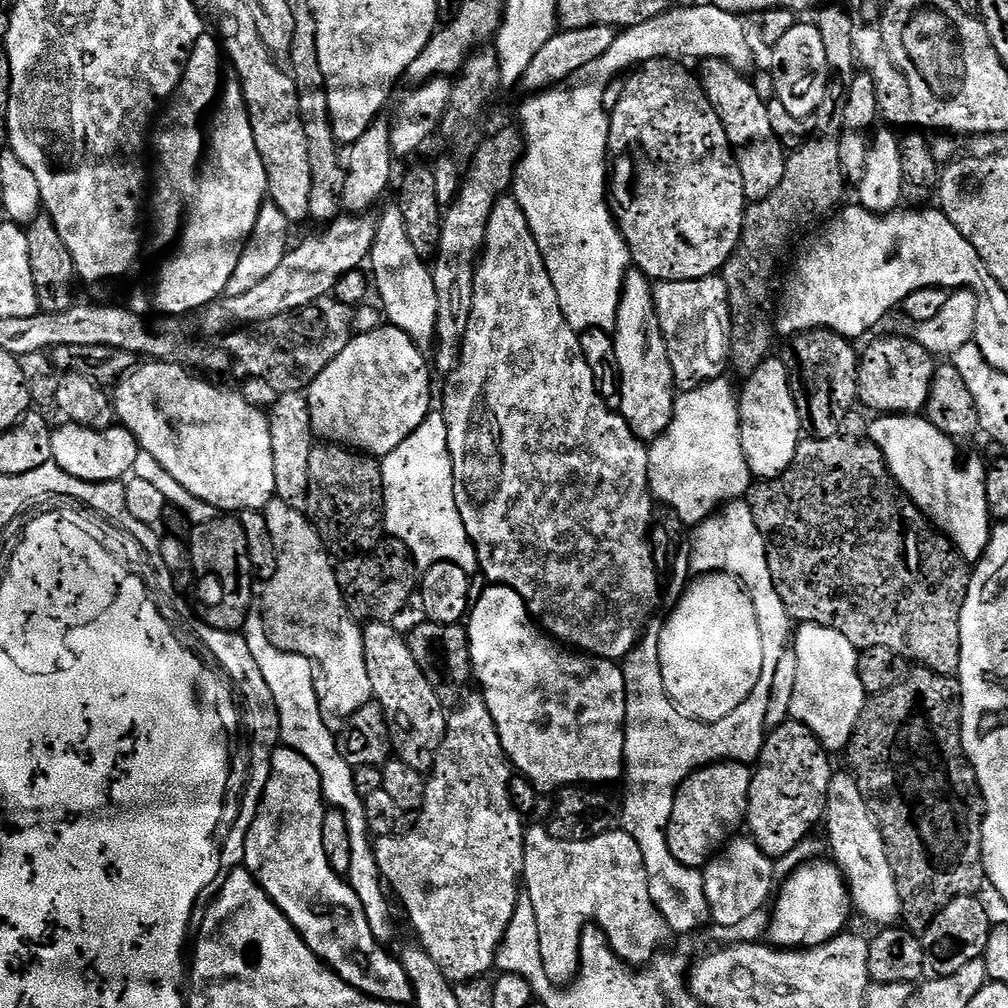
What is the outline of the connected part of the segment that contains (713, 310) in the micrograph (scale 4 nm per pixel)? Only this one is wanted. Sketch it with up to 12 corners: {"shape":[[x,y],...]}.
{"shape":[[723,275],[662,280],[656,312],[680,392],[725,375]]}

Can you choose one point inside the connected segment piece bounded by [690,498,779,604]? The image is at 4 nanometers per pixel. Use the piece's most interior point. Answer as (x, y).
(728, 540)

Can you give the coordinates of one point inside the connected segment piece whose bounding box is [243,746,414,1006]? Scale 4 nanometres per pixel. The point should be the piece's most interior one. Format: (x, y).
(284, 851)

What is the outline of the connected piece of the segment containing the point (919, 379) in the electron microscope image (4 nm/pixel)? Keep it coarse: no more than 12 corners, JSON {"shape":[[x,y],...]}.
{"shape":[[884,336],[859,353],[859,403],[927,409],[937,357]]}

